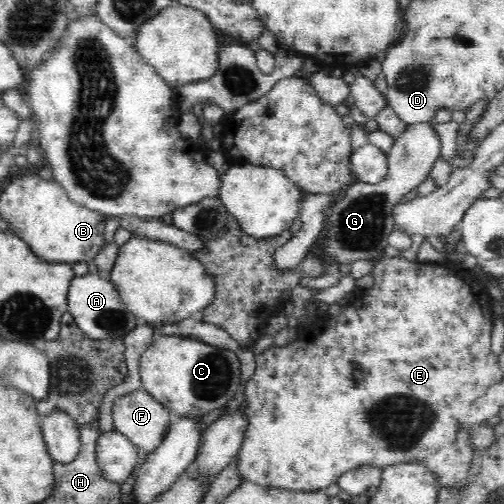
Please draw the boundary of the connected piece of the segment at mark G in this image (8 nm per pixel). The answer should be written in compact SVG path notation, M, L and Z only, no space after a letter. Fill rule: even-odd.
M434 122L417 123L408 126L402 136L395 139L394 145L387 156L388 176L380 184L367 184L354 181L352 186L344 189L344 196L335 200L326 216L326 228L320 234L320 254L326 260L338 260L340 264L348 264L360 258L380 258L382 250L388 246L388 236L395 229L392 208L403 202L404 194L418 189L418 186L429 178L435 162L441 156L441 138L439 138Z

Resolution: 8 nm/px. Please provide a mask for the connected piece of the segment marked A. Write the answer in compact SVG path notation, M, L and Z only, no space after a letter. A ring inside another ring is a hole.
M88 273L85 276L74 277L71 280L69 291L67 292L67 306L69 314L73 316L75 326L80 328L80 332L88 338L96 340L123 337L136 328L141 321L121 302L120 295L117 294L116 287L106 276L99 273Z

